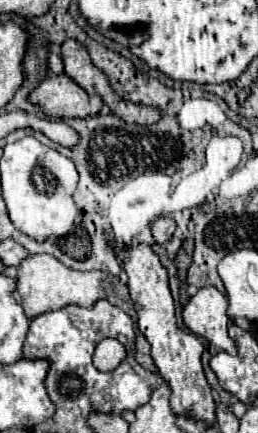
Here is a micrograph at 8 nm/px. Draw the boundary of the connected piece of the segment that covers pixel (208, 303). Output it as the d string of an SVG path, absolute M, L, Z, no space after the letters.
M203 287L189 299L187 307L183 309L183 321L191 333L205 337L221 351L235 355L237 347L227 335L229 319L225 311L227 297L215 287Z

